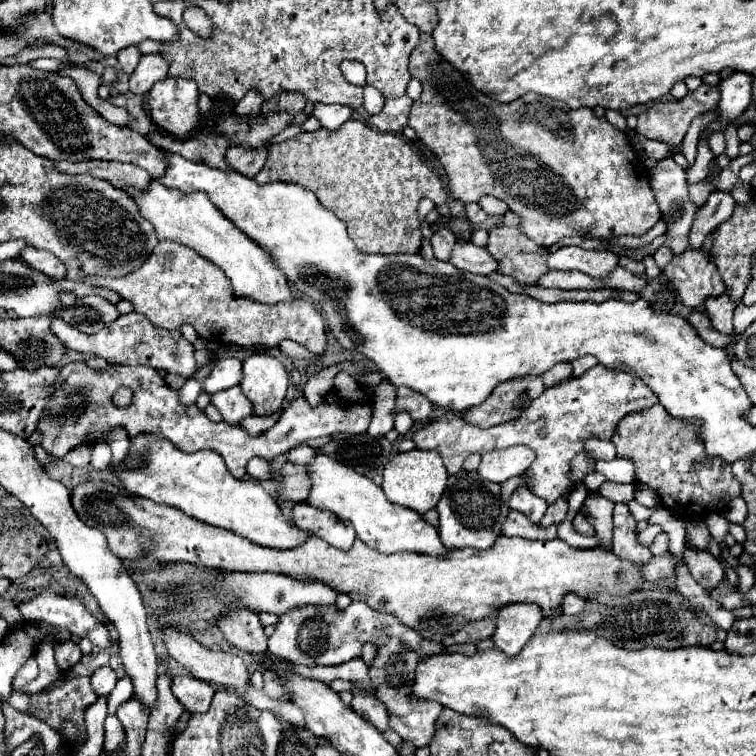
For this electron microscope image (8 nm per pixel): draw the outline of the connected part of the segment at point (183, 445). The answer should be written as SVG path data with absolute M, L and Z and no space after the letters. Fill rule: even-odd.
M75 361L61 369L59 383L53 387L51 401L39 417L37 431L43 433L41 447L55 457L63 457L69 449L81 445L85 437L91 437L93 441L107 441L109 433L117 427L123 427L129 439L141 433L159 433L183 453L195 453L201 449L219 453L231 475L243 479L243 475L247 473L247 461L251 457L275 459L277 455L289 453L289 449L293 449L295 445L301 445L315 437L335 433L365 433L369 421L369 403L345 403L341 399L333 399L321 401L317 407L309 407L307 399L293 399L289 409L281 413L279 421L271 429L253 437L239 425L231 425L227 421L209 421L207 415L197 409L197 405L183 405L177 391L173 391L165 383L165 379L151 367L109 365L97 371L83 361ZM119 387L129 387L133 391L133 401L125 409L119 409L113 403L113 393Z

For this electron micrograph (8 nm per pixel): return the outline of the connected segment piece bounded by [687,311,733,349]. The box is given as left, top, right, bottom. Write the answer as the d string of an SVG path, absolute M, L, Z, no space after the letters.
M693 311L687 317L687 321L693 325L693 329L697 331L697 335L703 341L707 341L709 345L715 345L715 347L723 347L725 349L725 345L729 345L733 341L733 335L723 337L723 333L715 333L715 329L711 329L711 321L709 321L709 317L707 317L705 311Z

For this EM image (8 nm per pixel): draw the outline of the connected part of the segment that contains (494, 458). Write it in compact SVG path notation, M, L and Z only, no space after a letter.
M509 447L503 451L499 449L483 455L477 473L481 477L487 477L487 481L505 483L507 479L525 473L533 461L535 453L527 447Z

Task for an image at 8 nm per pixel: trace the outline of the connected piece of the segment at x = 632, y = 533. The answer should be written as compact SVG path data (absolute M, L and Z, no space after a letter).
M616 503L613 512L612 551L617 557L631 561L647 561L651 557L649 547L637 541L637 521L624 503Z

